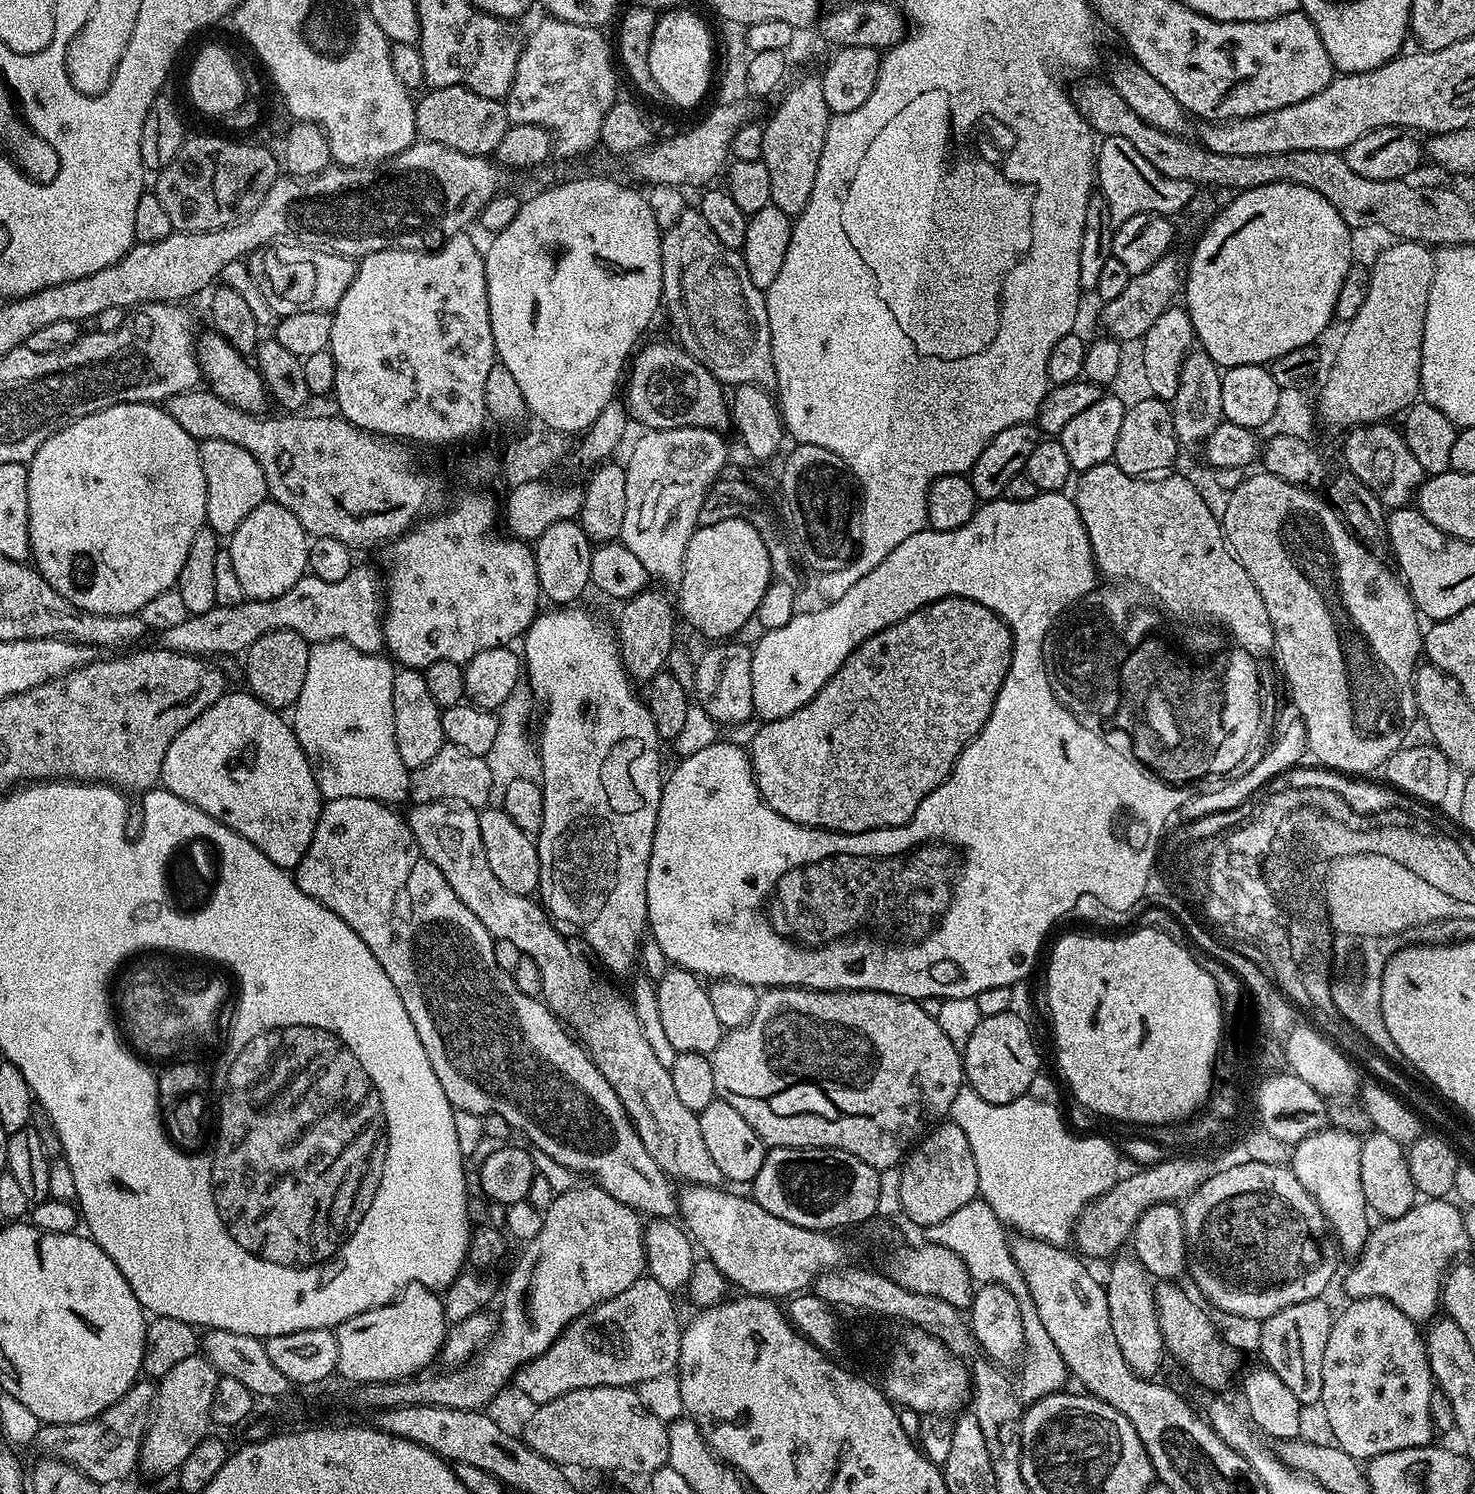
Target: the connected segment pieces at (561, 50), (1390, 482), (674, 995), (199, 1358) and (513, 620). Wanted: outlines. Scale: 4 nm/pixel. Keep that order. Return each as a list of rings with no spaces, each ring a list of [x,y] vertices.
[[[544,18],[544,21],[529,34],[528,40],[526,36],[520,49],[520,61],[504,109],[512,124],[533,124],[548,129],[554,137],[554,152],[557,157],[580,156],[592,147],[597,147],[602,118],[606,118],[610,106],[618,99],[614,52],[609,41],[607,44],[600,32],[603,31],[599,27],[590,24]]]
[[[1388,422],[1379,424],[1362,424],[1347,429],[1344,440],[1343,467],[1354,474],[1354,478],[1362,481],[1381,504],[1389,509],[1403,508],[1413,503],[1416,491],[1426,479],[1422,466],[1418,466],[1418,458],[1406,446],[1403,435],[1392,429]]]
[[[669,967],[661,980],[655,981],[658,994],[658,1014],[670,1046],[678,1052],[703,1052],[711,1054],[720,1044],[722,1029],[714,1015],[710,994],[702,983],[701,977],[684,968]]]
[[[197,1354],[178,1362],[174,1370],[159,1377],[152,1415],[144,1430],[144,1441],[140,1443],[139,1471],[148,1476],[168,1476],[175,1473],[186,1462],[190,1450],[209,1435],[210,1398],[218,1373],[207,1355]]]
[[[474,490],[478,492],[468,492],[452,509],[433,514],[415,524],[408,529],[404,535],[397,540],[391,541],[388,552],[388,584],[386,580],[386,607],[382,612],[382,623],[384,625],[384,648],[387,655],[391,657],[397,665],[423,670],[429,668],[434,662],[449,660],[461,666],[473,660],[482,650],[490,650],[501,646],[511,645],[512,639],[523,637],[532,621],[538,615],[538,609],[542,604],[542,593],[538,582],[538,570],[536,569],[535,551],[525,541],[515,538],[499,540],[496,536],[491,536],[492,527],[498,524],[498,500],[486,493],[484,490]]]

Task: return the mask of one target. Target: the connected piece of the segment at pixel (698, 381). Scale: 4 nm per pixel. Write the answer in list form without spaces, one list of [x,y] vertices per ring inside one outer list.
[[[656,340],[653,344],[648,345],[645,343],[631,357],[630,367],[626,372],[628,393],[623,393],[622,396],[629,417],[635,423],[637,420],[638,423],[645,424],[643,427],[648,430],[657,428],[711,428],[713,430],[724,430],[724,427],[727,429],[730,424],[730,404],[726,399],[726,392],[720,381],[716,380],[714,374],[710,374],[710,370],[706,370],[706,366],[702,366],[696,361],[685,348],[680,347],[679,343],[671,343],[667,344],[664,340]]]

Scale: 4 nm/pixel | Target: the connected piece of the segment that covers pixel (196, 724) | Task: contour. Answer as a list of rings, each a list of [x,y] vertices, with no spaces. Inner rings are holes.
[[[247,690],[225,691],[214,706],[202,710],[202,714],[170,742],[162,762],[160,784],[178,794],[178,798],[210,814],[210,818],[242,834],[246,842],[254,842],[270,862],[285,870],[295,870],[314,838],[322,797],[313,761],[293,734],[291,723],[280,716],[283,715],[277,709],[267,708]]]

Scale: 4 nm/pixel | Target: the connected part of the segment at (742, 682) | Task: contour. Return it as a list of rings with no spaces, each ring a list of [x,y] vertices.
[[[720,642],[708,646],[704,657],[695,661],[694,700],[717,725],[735,726],[754,716],[752,685],[752,648],[736,642]]]

